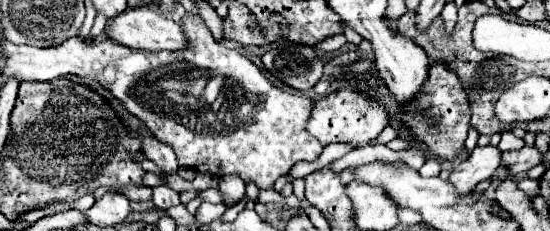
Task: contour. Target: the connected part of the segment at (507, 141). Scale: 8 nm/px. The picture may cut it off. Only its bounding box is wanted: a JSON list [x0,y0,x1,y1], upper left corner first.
[498,131,524,151]

